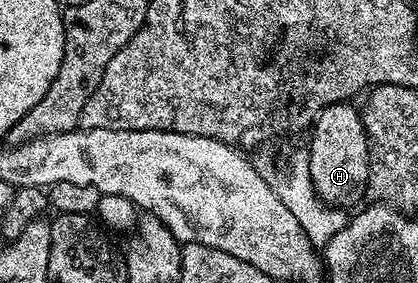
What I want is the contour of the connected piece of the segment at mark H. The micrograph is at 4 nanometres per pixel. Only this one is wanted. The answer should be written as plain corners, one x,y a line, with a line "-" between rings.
340,103
337,105
324,105
323,110
320,111
318,117
315,118
313,122
313,128
310,130
311,133
311,149
306,150
307,162
309,163
309,175
311,176
311,182
315,188
315,194
318,195
319,200
324,201
326,205
332,207
348,207
347,205
358,206
359,200
365,197
367,193
367,180
369,179
369,151
371,150
371,145
367,142
367,132
363,126
363,119
358,108
354,109
354,104
351,103

